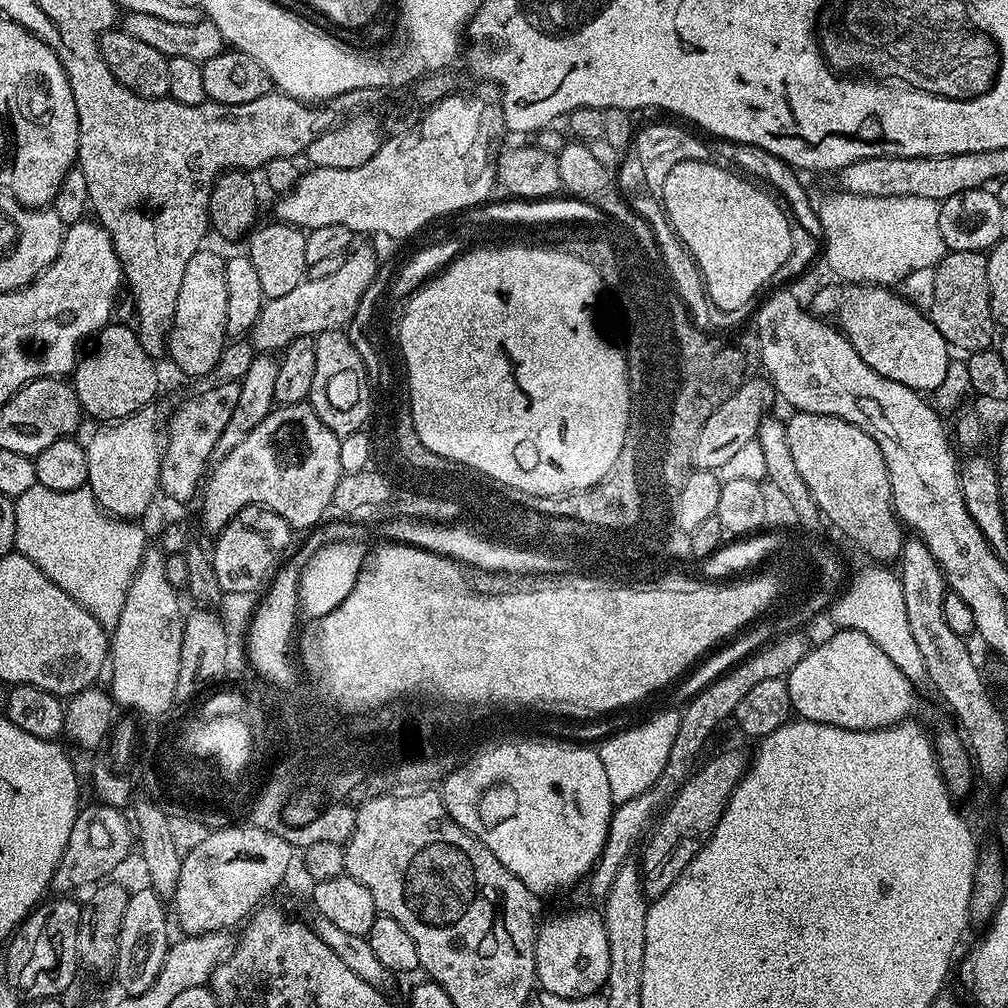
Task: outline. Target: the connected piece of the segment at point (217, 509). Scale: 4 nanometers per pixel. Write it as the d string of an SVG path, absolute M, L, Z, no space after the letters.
M305 402L273 407L272 413L262 418L262 422L258 422L258 426L254 426L254 430L250 430L250 434L246 434L246 438L242 438L242 442L230 450L230 454L215 461L214 467L207 473L202 488L204 501L200 504L201 526L209 534L215 534L227 526L238 510L257 504L259 508L268 508L278 514L294 530L315 528L325 519L324 511L333 507L335 486L342 475L339 464L340 442L341 437L335 436L321 422L311 404Z

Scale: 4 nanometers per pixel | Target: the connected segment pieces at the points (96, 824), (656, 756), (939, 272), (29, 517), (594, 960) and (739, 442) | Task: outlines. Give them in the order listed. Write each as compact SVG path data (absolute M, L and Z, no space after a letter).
M93 802L89 808L88 805L81 807L80 811L76 813L74 830L70 830L70 842L66 842L66 850L62 850L62 858L52 875L51 891L56 894L76 894L72 892L78 891L79 888L86 887L85 889L87 889L89 886L99 885L105 878L111 877L108 875L115 868L121 867L124 851L132 848L134 848L133 829L127 815L121 809L111 808L108 804L99 802Z
M673 712L657 724L642 724L634 727L630 732L630 740L606 742L599 747L598 754L602 758L606 780L610 785L611 798L615 805L625 804L630 798L644 793L657 781L669 760L670 749L678 734L679 725L680 715Z
M948 252L944 259L936 265L935 270L934 302L930 309L930 315L934 326L942 334L942 338L946 338L946 342L953 349L961 348L961 353L964 354L993 347L994 317L992 314L992 295L988 289L987 255L982 252Z
M35 484L26 490L26 494L15 497L16 506L16 546L15 551L25 556L50 582L54 582L70 598L74 598L92 617L106 630L116 627L122 614L122 606L126 606L126 590L130 590L130 582L138 570L144 557L146 541L139 523L131 519L117 519L105 512L95 500L88 486L69 492L46 490L46 486Z
M580 908L539 925L536 933L536 982L560 1000L584 1000L608 983L610 942L599 911Z
M745 379L738 391L730 394L710 418L706 418L706 426L702 426L702 434L698 434L698 442L694 442L693 465L700 470L717 470L746 442L757 439L760 424L769 415L768 407L774 401L774 389L767 379Z

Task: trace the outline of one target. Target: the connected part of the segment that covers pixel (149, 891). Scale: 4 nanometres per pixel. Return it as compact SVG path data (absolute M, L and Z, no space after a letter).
M150 886L129 895L126 906L126 914L122 914L121 933L118 934L118 948L116 965L114 969L114 977L120 983L120 992L125 996L141 996L146 994L146 990L150 990L150 986L154 984L154 978L158 978L158 970L162 970L162 962L166 962L166 954L170 947L170 939L168 940L168 920L170 924L170 916L164 913L163 899L161 895L156 893Z

